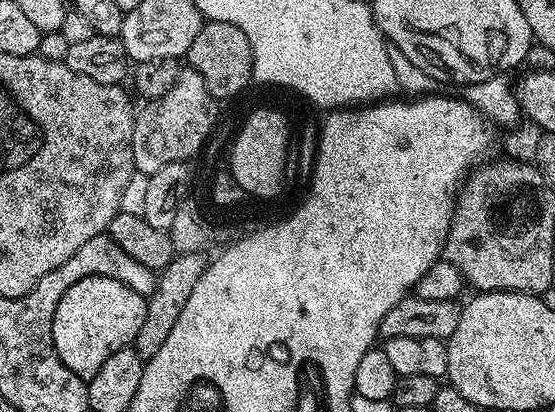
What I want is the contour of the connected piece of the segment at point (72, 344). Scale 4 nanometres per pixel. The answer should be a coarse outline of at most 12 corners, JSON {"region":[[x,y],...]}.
{"region":[[116,275],[78,279],[52,338],[74,375],[129,348],[147,300]]}

